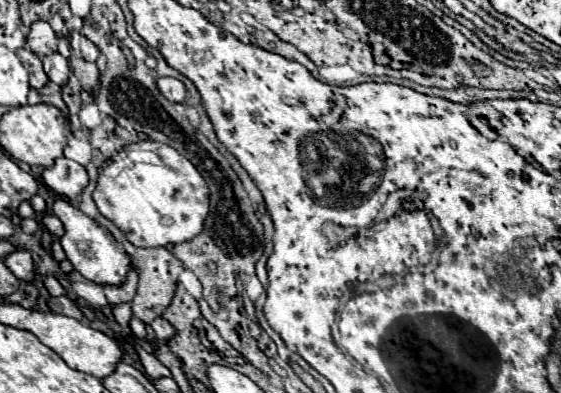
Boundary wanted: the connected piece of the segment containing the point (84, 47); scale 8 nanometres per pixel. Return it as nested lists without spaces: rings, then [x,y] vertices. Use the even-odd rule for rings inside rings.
[[[71,33],[71,39],[79,39],[79,49],[81,49],[81,55],[85,61],[97,61],[99,49],[87,37],[83,37],[79,33]]]

